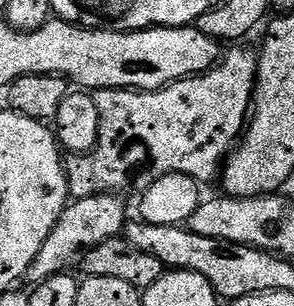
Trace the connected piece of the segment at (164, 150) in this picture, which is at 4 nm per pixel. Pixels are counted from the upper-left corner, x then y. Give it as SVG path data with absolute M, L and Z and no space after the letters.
M232 46L222 59L199 76L175 80L156 92L141 92L127 88L102 88L95 93L100 111L100 141L91 152L83 156L69 155L66 160L68 194L72 200L85 200L91 196L123 193L123 188L136 175L137 189L149 188L166 174L186 174L197 182L212 180L221 175L228 153L243 137L250 119L252 92L256 89L257 53L244 46Z

